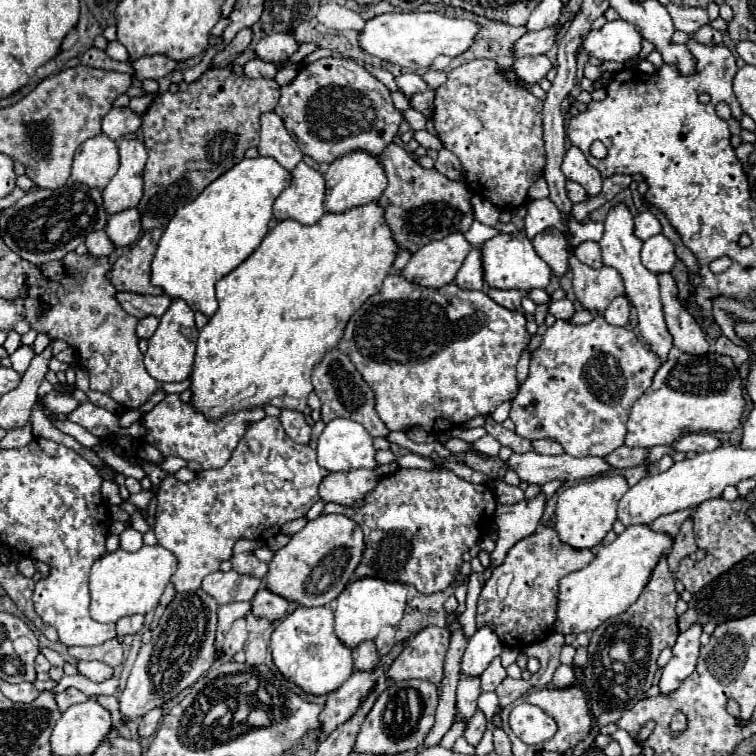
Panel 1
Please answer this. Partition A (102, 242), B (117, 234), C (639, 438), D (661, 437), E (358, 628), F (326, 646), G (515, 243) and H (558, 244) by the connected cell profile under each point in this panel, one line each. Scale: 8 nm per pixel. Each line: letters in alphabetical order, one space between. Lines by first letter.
A
B
C D
E
F
G
H

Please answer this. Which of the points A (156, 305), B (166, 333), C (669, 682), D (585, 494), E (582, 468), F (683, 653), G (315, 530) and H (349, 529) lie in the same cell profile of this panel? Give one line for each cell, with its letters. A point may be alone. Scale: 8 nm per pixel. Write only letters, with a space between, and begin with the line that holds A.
A
B
C F
D
E
G H

